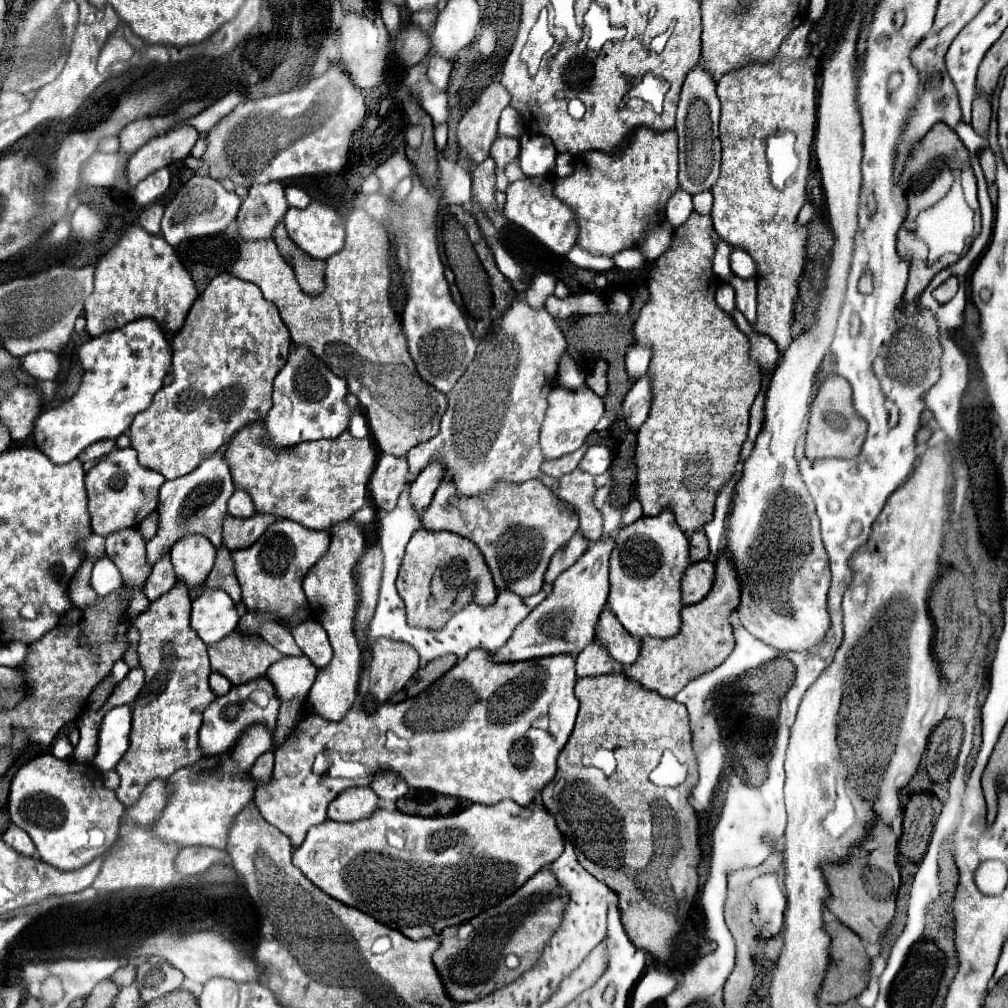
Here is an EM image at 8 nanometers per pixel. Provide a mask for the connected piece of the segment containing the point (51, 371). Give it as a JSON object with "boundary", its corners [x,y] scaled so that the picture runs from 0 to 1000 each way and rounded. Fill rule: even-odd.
{"boundary":[[[35,348],[23,354],[23,366],[33,376],[55,376],[59,368],[59,354],[51,348]]]}

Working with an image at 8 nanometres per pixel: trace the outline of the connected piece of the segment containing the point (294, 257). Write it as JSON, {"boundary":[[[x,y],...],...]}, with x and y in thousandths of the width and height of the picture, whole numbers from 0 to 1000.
{"boundary":[[[277,221],[273,225],[271,237],[273,237],[281,257],[291,265],[297,285],[307,293],[318,291],[322,287],[322,259],[309,257],[307,253],[297,249],[297,245],[293,245],[293,241],[287,237],[281,221]]]}

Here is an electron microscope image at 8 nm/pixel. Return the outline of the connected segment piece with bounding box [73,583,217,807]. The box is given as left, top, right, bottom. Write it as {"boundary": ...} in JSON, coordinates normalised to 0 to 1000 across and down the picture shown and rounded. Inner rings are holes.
{"boundary":[[[176,578],[166,590],[160,590],[160,594],[152,596],[148,604],[132,616],[132,620],[138,624],[140,630],[136,642],[140,662],[128,666],[128,670],[114,682],[102,703],[86,705],[78,711],[76,721],[80,725],[80,733],[72,745],[74,755],[88,757],[96,745],[98,715],[102,713],[104,705],[120,697],[124,699],[134,695],[130,741],[114,763],[120,771],[116,791],[124,801],[132,799],[138,793],[146,775],[170,771],[176,763],[191,759],[203,751],[197,739],[197,723],[203,701],[215,691],[207,682],[209,662],[205,652],[205,640],[197,634],[197,630],[193,630],[193,626],[189,626],[189,594],[182,578]]]}

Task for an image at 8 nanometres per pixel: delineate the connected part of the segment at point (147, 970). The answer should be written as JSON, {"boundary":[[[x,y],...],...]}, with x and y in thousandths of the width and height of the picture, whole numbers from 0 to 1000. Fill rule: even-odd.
{"boundary":[[[146,951],[136,959],[136,979],[142,995],[178,981],[182,971],[184,967],[166,953]]]}

